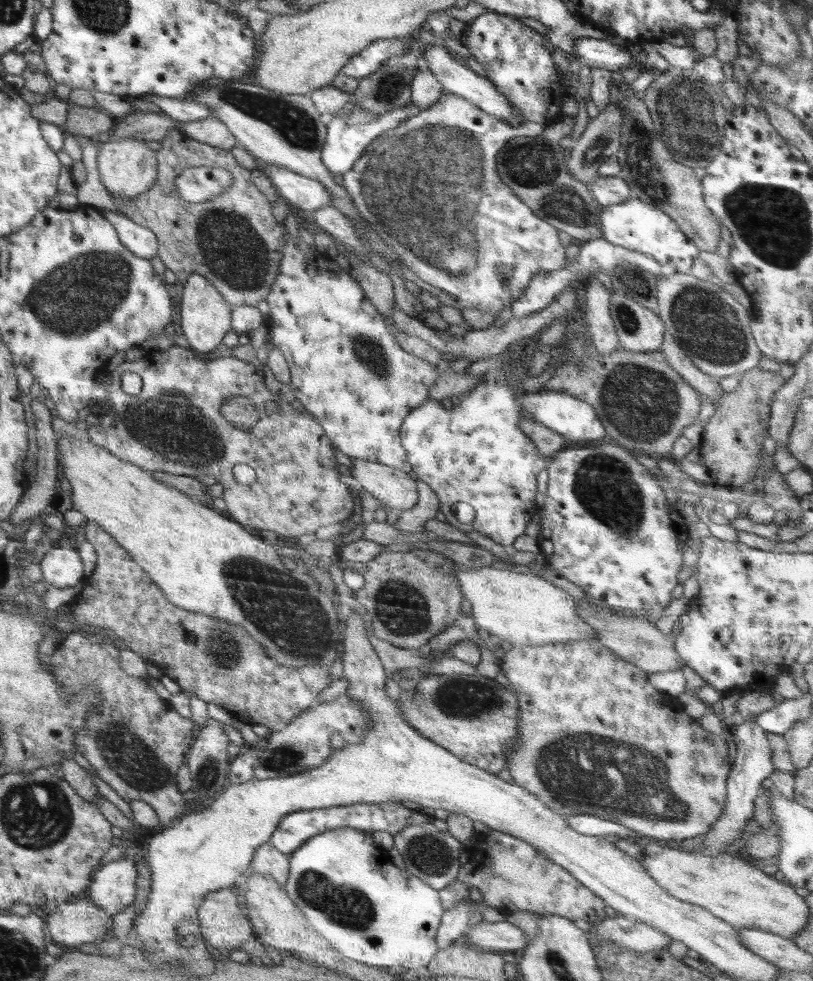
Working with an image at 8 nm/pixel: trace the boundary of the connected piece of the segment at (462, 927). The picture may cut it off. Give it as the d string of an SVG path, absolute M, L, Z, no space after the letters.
M468 898L444 911L435 936L438 949L449 947L458 937L464 935L468 930L470 916L482 917L484 908L488 908L484 899L474 902Z

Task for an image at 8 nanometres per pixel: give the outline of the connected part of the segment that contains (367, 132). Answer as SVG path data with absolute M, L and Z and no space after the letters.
M413 102L404 109L395 109L382 115L362 111L352 104L347 105L341 112L336 113L332 121L326 125L325 143L321 152L322 164L324 164L326 170L329 170L331 173L334 172L334 174L343 175L354 166L358 157L362 156L366 147L368 147L374 139L377 139L382 133L392 128L397 128L398 124L407 120L416 112L418 112L418 110L413 106Z

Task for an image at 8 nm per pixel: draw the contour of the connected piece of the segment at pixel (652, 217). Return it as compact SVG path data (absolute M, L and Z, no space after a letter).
M636 195L630 196L626 202L603 207L600 218L600 229L604 240L649 254L670 270L664 275L666 277L674 273L690 273L694 259L699 256L700 250L668 214L654 205L644 203Z

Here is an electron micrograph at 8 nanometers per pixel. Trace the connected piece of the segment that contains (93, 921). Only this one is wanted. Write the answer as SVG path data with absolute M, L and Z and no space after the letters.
M84 895L48 911L50 941L68 947L102 940L112 929L112 913L106 913L90 896Z

